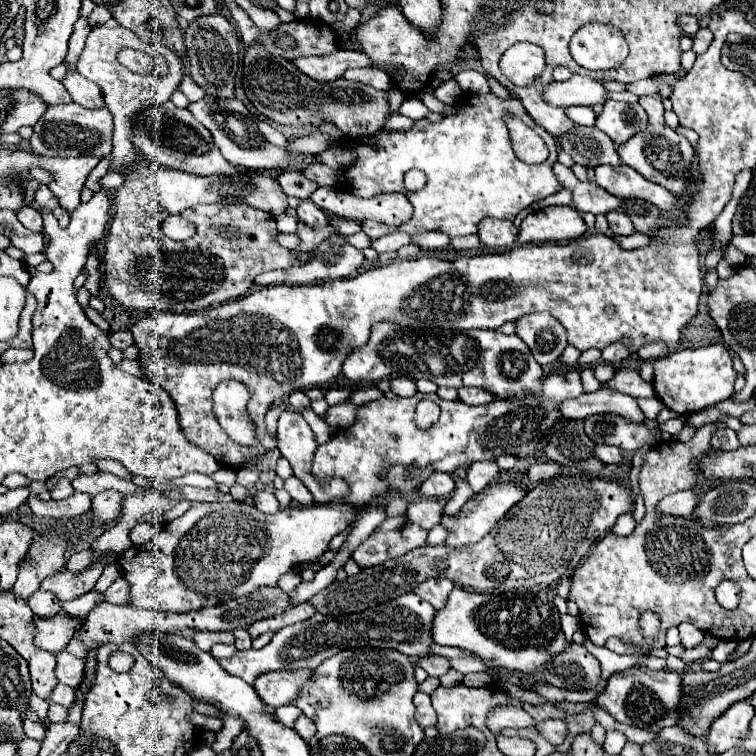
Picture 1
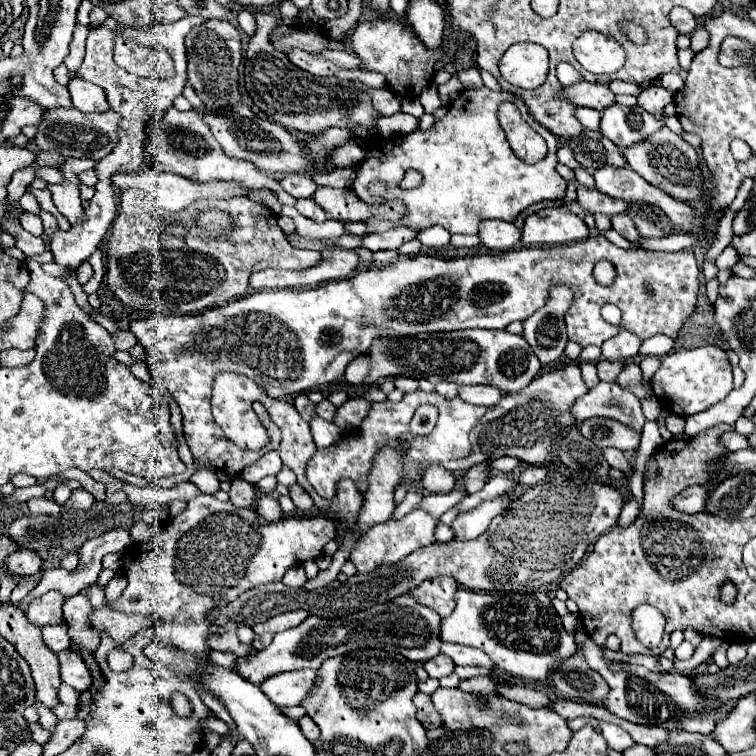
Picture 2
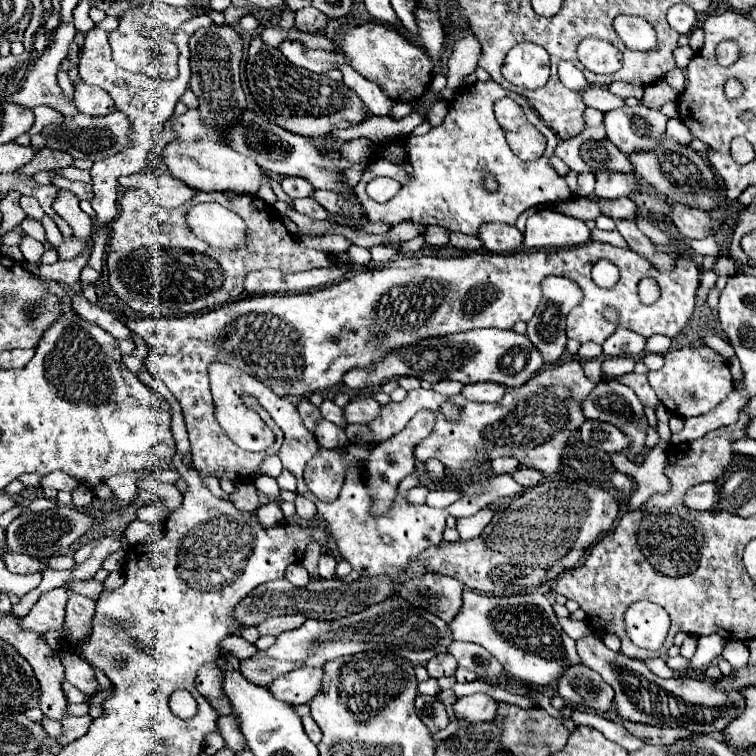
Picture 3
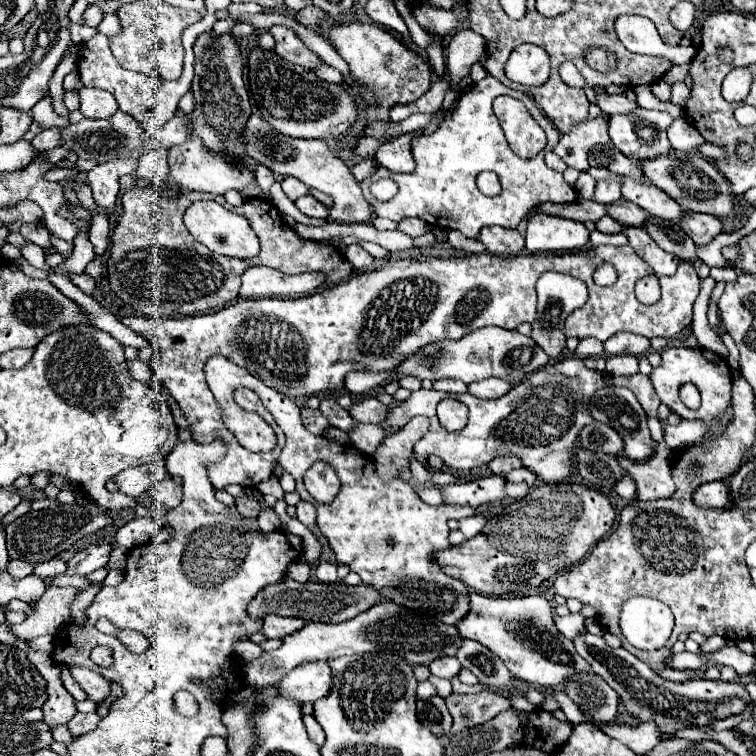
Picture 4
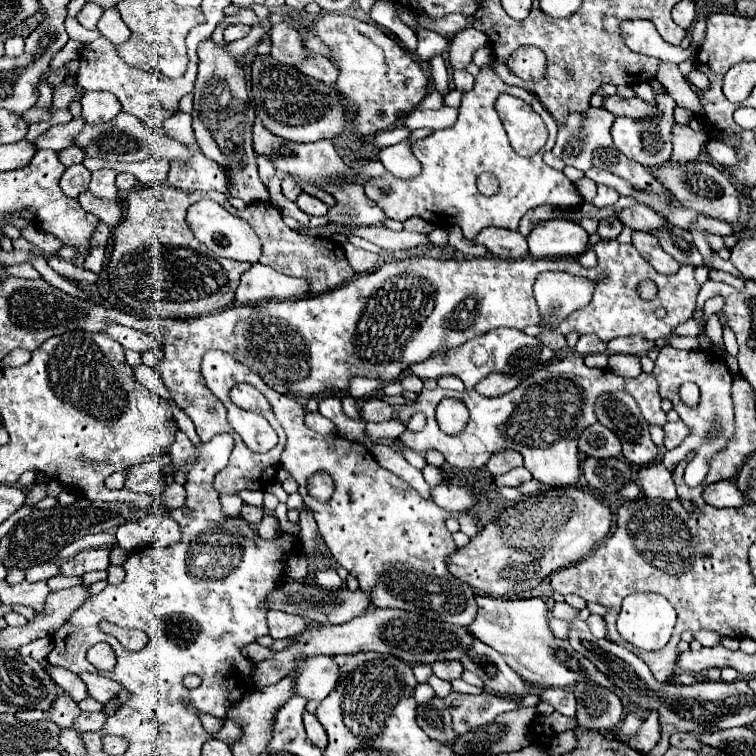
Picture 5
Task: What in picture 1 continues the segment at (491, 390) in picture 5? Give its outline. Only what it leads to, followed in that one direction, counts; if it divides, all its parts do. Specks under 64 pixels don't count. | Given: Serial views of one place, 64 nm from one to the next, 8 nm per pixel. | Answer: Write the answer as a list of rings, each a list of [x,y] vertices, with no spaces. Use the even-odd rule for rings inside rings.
[[[460,388],[460,400],[464,404],[474,404],[474,406],[480,406],[480,404],[488,404],[492,402],[492,394],[490,392],[484,392],[482,388]]]

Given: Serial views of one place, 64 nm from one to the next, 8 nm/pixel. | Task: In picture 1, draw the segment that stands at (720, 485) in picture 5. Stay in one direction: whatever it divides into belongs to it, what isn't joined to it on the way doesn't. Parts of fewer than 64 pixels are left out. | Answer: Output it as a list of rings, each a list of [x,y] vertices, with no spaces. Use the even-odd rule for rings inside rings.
[[[696,490],[676,492],[676,494],[670,494],[670,496],[662,498],[656,504],[656,512],[662,514],[662,516],[682,516],[682,518],[688,518],[694,512],[694,508],[696,508],[696,500],[700,500]]]

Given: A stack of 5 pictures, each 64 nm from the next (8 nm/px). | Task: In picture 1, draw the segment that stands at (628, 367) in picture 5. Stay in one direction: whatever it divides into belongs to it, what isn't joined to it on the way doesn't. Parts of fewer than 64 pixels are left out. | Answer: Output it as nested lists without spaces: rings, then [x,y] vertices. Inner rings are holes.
[[[598,364],[598,366],[594,366],[594,376],[596,376],[596,380],[600,382],[600,384],[606,384],[612,376],[614,376],[614,368],[612,366],[606,366],[606,364]]]

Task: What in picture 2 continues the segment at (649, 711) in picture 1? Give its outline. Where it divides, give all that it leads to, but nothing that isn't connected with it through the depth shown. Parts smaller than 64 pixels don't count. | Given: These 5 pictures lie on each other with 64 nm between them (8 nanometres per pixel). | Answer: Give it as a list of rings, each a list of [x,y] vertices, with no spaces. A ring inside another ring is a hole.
[[[590,638],[582,644],[582,652],[584,658],[588,658],[588,664],[596,668],[610,686],[610,692],[602,700],[602,704],[622,720],[644,726],[660,726],[660,728],[684,728],[686,722],[686,730],[710,734],[716,720],[722,720],[722,716],[726,716],[736,704],[736,702],[728,702],[724,708],[704,708],[702,696],[692,688],[688,676],[676,672],[656,674],[644,666],[632,666],[632,664],[606,664],[602,658],[602,648],[592,644]]]

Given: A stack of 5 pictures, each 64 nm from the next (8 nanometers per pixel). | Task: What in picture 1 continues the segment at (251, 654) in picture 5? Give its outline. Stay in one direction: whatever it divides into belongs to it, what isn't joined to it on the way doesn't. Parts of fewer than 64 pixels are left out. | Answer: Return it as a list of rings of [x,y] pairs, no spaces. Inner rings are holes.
[[[196,630],[196,632],[192,632],[192,640],[198,644],[200,650],[208,652],[218,642],[232,644],[234,642],[234,634],[232,632],[202,632],[202,630]]]

